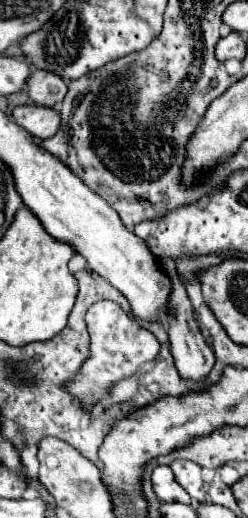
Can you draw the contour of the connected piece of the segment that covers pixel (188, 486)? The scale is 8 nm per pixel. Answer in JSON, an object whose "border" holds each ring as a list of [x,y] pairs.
{"border":[[[177,459],[169,467],[171,467],[175,479],[181,483],[181,487],[191,495],[191,499],[205,501],[205,483],[201,479],[201,467],[197,463]]]}

